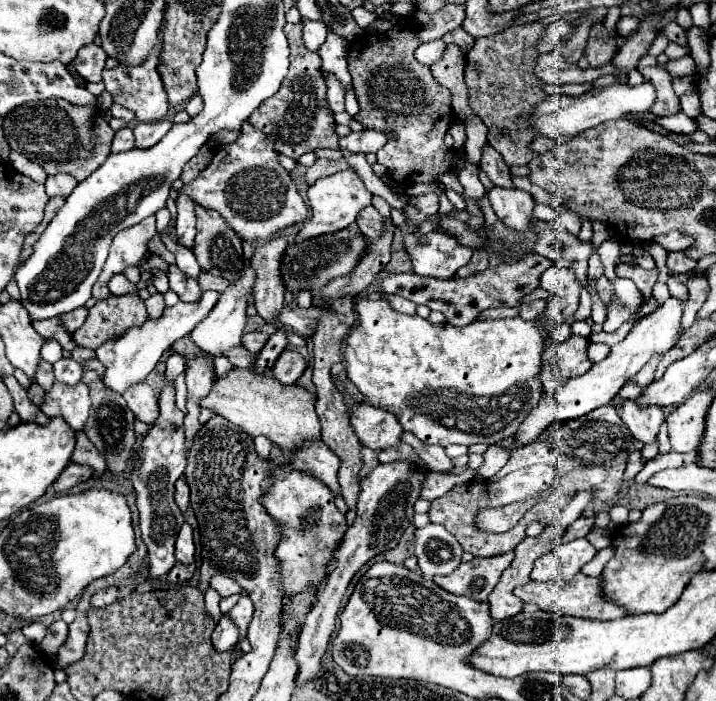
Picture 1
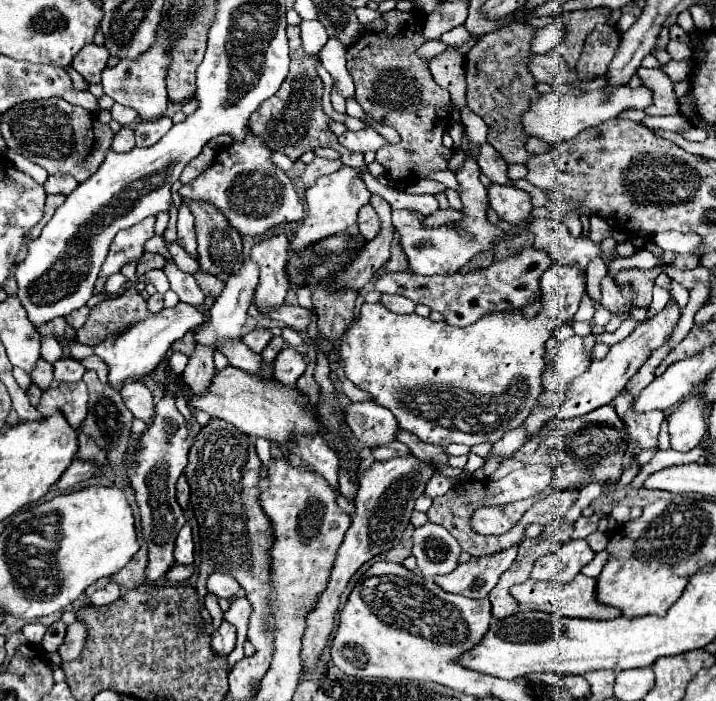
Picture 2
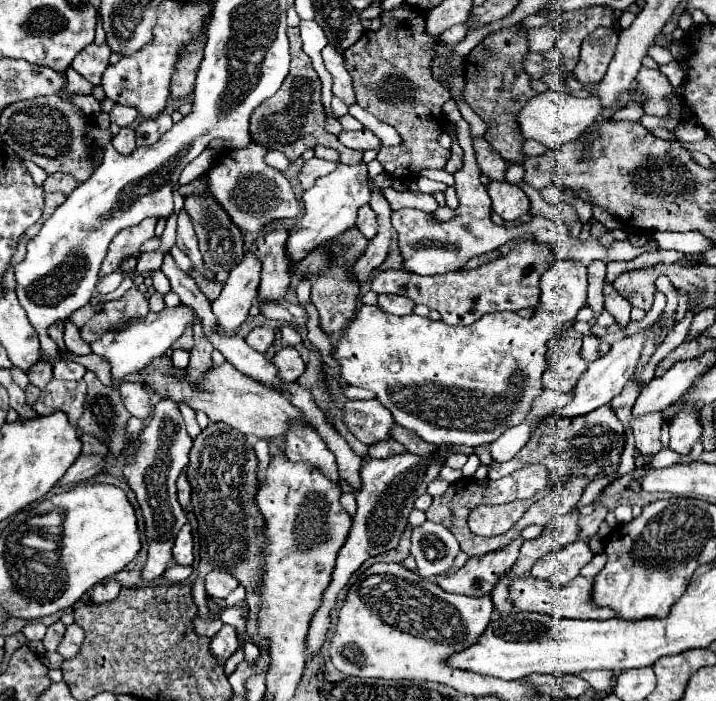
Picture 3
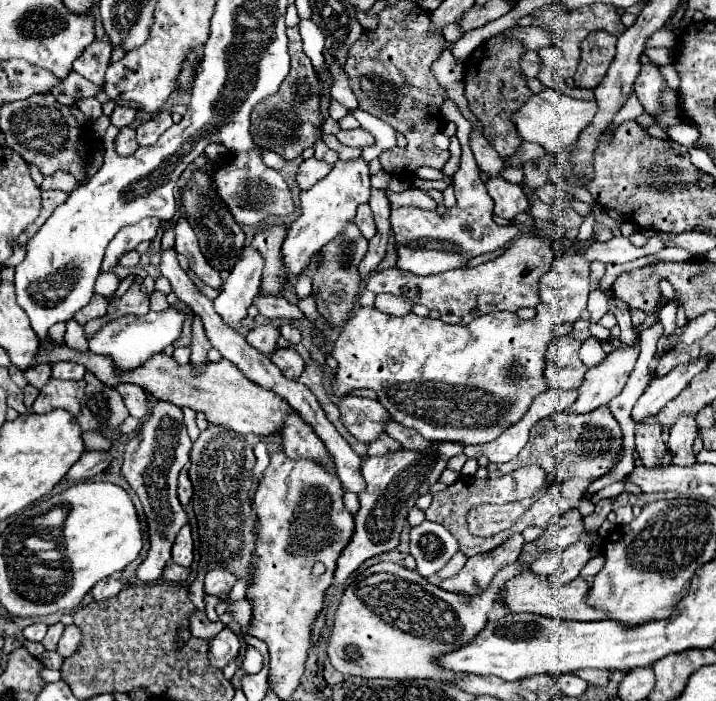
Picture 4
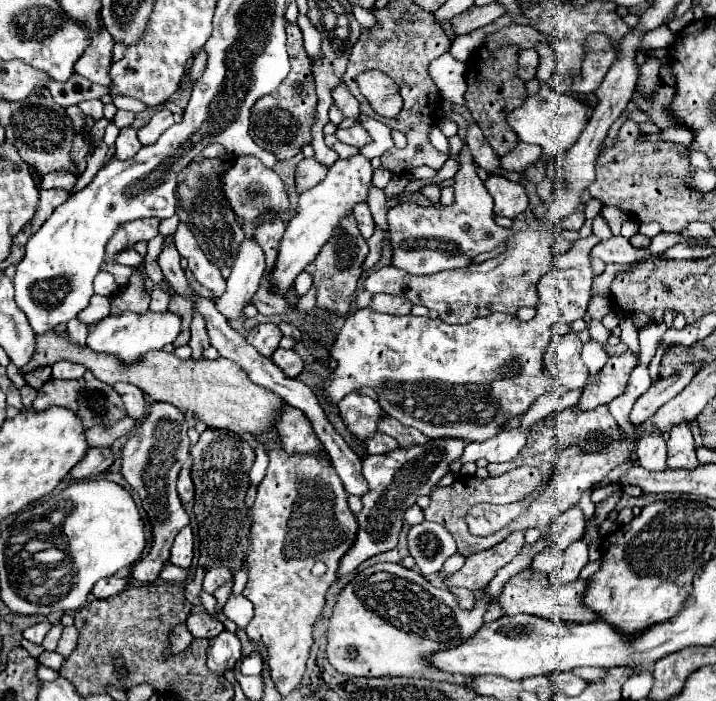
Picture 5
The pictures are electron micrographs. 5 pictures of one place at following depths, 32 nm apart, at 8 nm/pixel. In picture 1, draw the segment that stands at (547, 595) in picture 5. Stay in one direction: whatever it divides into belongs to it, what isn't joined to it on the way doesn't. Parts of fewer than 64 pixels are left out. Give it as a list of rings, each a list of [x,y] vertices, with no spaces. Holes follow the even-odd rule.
[[[578,572],[572,580],[550,580],[550,582],[536,582],[530,580],[524,586],[518,586],[514,590],[516,596],[520,596],[526,604],[534,604],[540,610],[556,612],[556,614],[566,614],[566,616],[578,616],[578,618],[596,618],[596,620],[616,620],[628,616],[626,608],[610,602],[604,598],[604,588],[602,588],[602,578],[596,576],[586,576]]]

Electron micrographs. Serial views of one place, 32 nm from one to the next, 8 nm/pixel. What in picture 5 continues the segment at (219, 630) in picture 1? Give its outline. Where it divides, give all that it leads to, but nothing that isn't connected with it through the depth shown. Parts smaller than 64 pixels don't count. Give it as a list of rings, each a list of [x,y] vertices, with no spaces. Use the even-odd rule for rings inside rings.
[[[222,630],[216,638],[210,640],[208,668],[214,670],[216,674],[224,674],[242,656],[240,648],[242,648],[242,644],[240,644],[238,636],[230,630]]]

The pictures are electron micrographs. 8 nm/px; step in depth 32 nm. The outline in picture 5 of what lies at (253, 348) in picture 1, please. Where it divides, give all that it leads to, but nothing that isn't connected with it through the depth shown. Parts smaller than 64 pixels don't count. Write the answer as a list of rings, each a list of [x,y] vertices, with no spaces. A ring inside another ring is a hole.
[[[260,324],[260,326],[250,330],[250,334],[246,336],[246,342],[252,344],[260,354],[272,356],[274,350],[278,348],[280,338],[282,338],[282,332],[278,330],[278,326],[274,326],[274,324]]]

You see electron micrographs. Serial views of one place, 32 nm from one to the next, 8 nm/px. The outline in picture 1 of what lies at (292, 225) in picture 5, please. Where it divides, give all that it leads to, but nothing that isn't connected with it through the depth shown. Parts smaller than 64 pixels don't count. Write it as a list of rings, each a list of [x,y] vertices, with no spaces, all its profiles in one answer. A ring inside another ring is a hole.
[[[348,168],[344,172],[336,172],[326,178],[320,178],[308,190],[310,218],[308,218],[308,222],[302,224],[302,228],[296,236],[310,238],[316,234],[328,234],[328,232],[342,230],[346,226],[350,226],[352,222],[356,222],[356,216],[360,214],[360,210],[364,210],[370,204],[372,204],[372,194],[366,190],[366,186],[362,184],[362,180],[358,178],[358,174],[352,168]]]

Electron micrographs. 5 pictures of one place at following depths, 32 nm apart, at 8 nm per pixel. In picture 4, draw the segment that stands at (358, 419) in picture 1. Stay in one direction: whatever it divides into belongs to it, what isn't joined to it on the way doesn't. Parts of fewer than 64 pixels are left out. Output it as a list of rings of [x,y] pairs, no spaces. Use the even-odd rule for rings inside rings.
[[[344,396],[338,408],[348,432],[366,444],[380,438],[386,432],[386,424],[392,420],[378,400]]]

